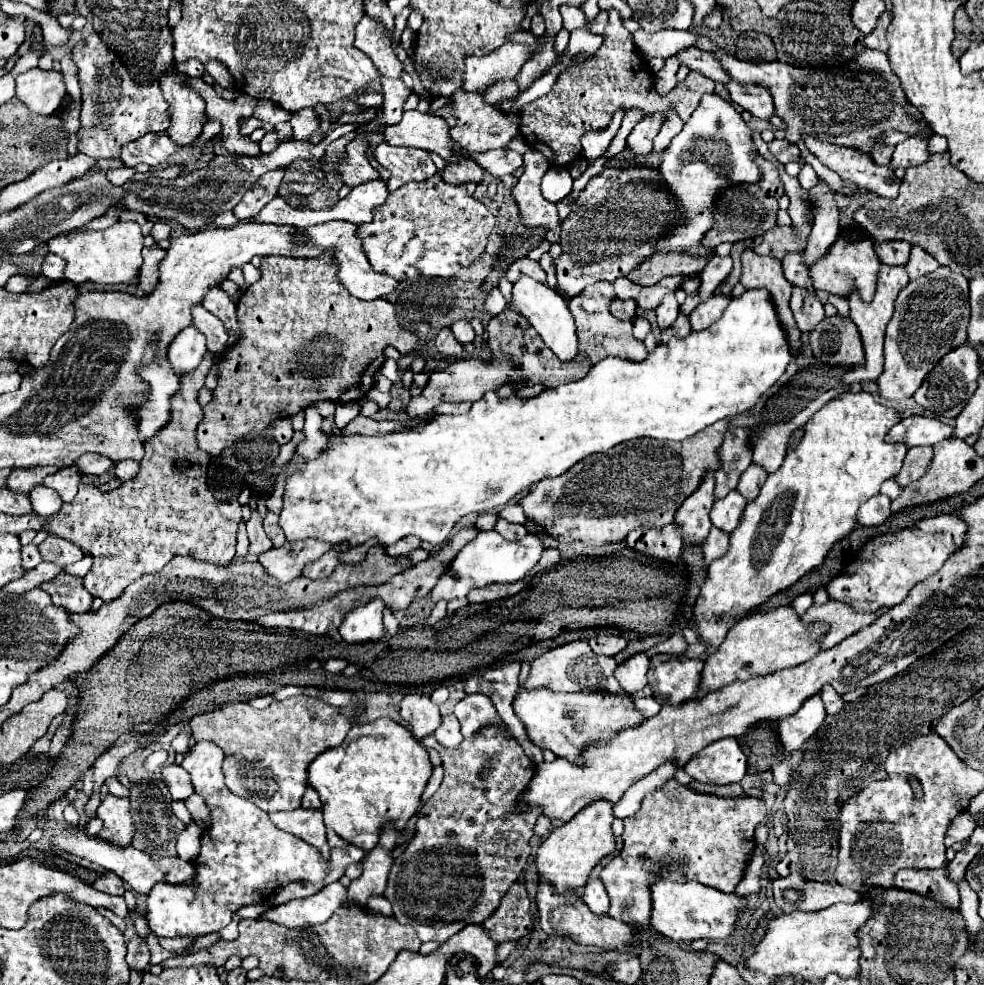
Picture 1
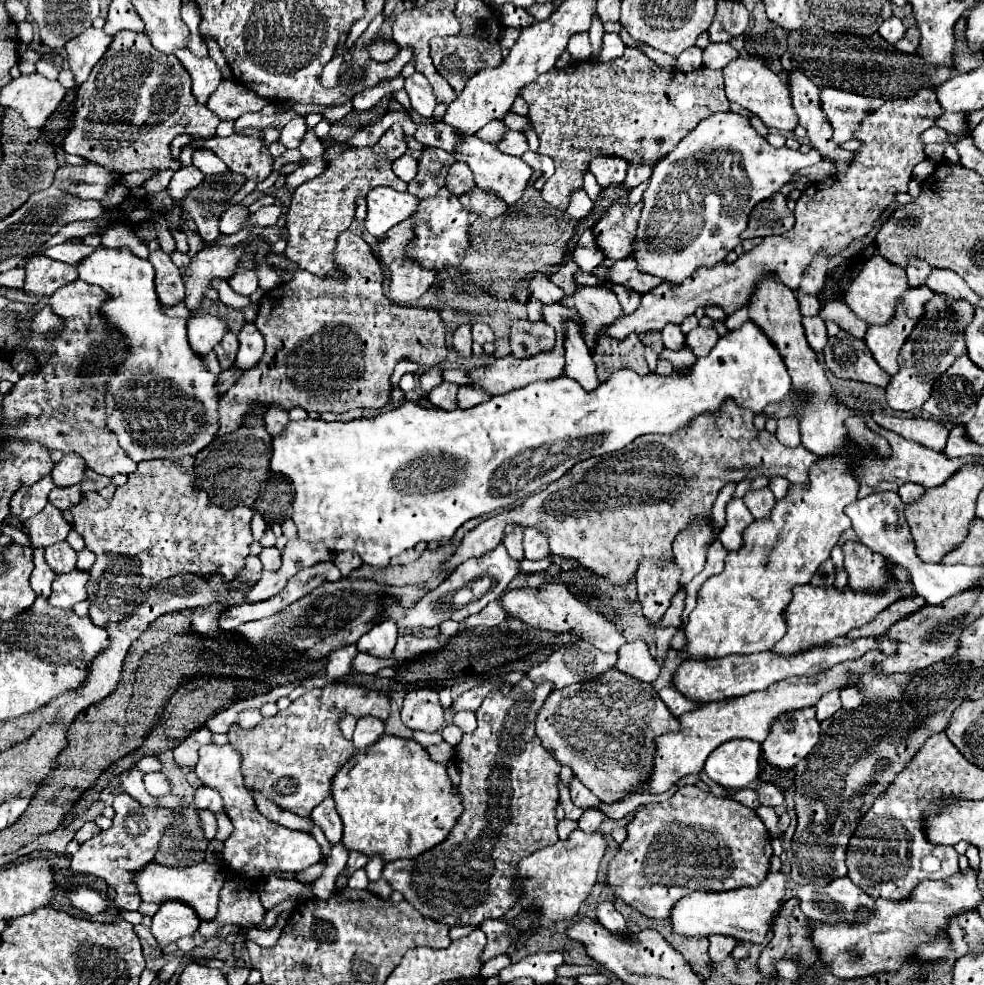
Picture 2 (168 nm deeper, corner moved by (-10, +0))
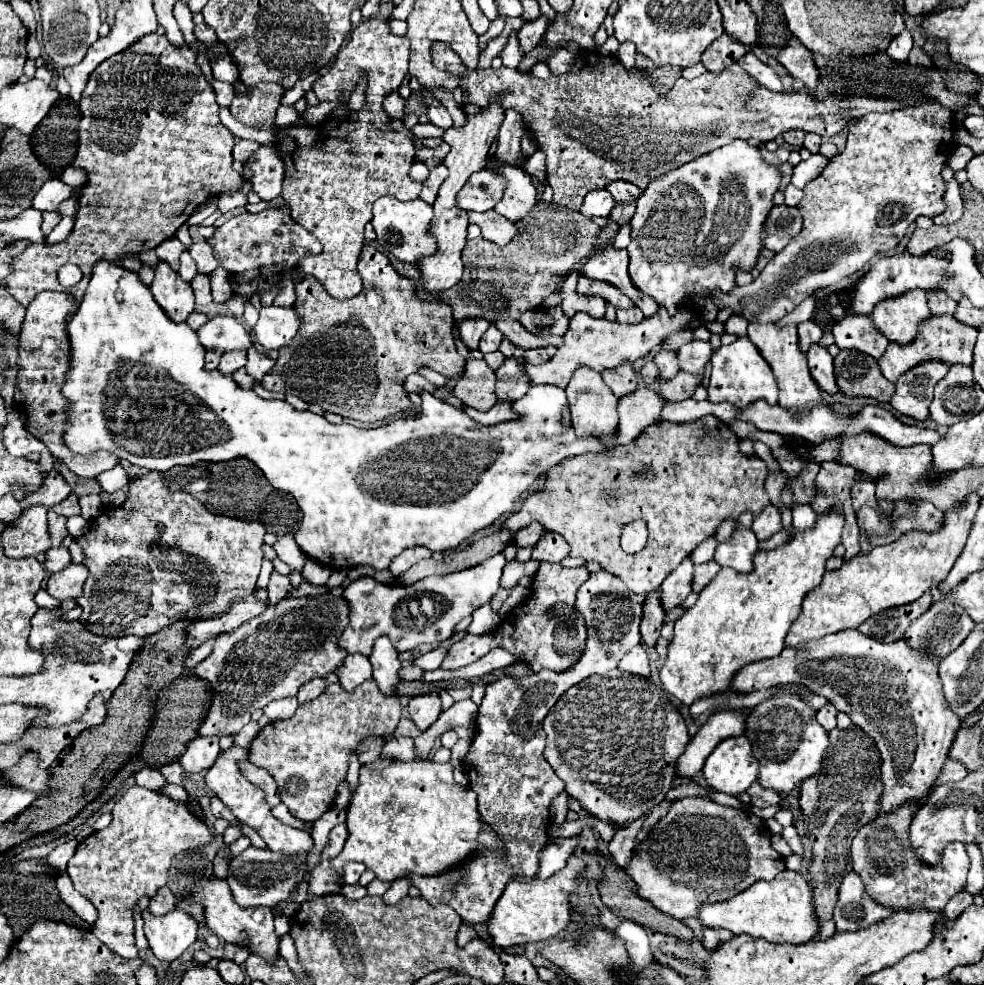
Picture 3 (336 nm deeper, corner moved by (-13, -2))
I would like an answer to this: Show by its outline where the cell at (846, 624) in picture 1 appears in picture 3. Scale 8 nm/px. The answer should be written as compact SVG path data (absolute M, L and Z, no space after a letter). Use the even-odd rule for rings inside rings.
M926 591L918 601L910 603L910 605L892 607L890 611L882 611L882 613L874 615L874 619L868 619L866 623L862 623L862 627L858 627L858 631L868 637L874 637L878 641L884 641L884 643L902 639L908 625L918 615L922 615L930 605L932 605L932 597Z

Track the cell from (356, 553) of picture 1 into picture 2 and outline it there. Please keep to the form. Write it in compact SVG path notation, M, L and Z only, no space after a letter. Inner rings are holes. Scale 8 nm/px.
M343 551L343 553L339 553L339 555L335 555L335 557L333 557L333 563L339 567L341 577L345 579L345 577L349 577L349 573L351 573L353 569L359 569L363 561L359 559L359 555L357 555L357 553Z

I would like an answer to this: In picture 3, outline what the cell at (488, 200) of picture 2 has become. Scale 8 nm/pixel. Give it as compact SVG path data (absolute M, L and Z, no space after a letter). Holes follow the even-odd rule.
M494 209L484 213L468 211L468 217L470 217L470 223L476 223L482 229L482 237L496 245L506 245L516 235L516 225L510 219L498 215Z

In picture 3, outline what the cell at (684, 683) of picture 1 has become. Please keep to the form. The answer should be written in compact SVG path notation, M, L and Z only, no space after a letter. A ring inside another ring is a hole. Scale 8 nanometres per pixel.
M846 629L814 643L802 643L802 647L784 649L778 657L744 665L732 677L730 689L750 693L782 683L802 683L824 695L874 739L882 755L884 795L880 813L890 813L904 801L920 799L934 785L950 743L962 725L944 697L938 665L928 655L912 649L906 639L882 643L856 629Z

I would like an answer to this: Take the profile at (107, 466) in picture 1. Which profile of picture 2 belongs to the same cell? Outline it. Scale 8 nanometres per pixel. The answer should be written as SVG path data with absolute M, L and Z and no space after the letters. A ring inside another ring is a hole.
M67 453L55 465L51 475L53 475L53 481L55 481L57 487L71 487L71 485L77 485L83 479L83 471L85 471L83 459L75 453Z

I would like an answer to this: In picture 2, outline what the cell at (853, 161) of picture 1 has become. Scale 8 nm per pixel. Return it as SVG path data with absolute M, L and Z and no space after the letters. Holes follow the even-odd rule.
M789 71L789 87L793 97L793 109L799 115L799 125L807 129L811 145L825 155L827 161L837 167L851 163L853 153L839 149L832 141L832 127L821 109L821 91L799 71Z

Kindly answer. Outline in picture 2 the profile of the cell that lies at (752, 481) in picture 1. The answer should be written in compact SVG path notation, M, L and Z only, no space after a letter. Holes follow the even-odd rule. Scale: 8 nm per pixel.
M765 487L761 491L747 491L743 501L755 519L767 519L775 505L775 497L769 487Z

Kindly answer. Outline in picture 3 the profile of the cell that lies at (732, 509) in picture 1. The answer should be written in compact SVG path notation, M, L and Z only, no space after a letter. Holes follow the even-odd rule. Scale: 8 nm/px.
M738 527L734 533L718 545L714 561L718 561L722 567L732 567L740 573L752 571L752 555L758 549L758 539L752 529Z

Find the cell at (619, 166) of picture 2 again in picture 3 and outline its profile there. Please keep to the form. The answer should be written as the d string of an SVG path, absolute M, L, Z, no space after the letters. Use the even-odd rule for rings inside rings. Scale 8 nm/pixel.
M612 181L608 187L606 187L606 191L616 199L616 201L632 201L632 199L638 199L640 195L642 195L642 191L636 187L636 185L632 185L630 181Z

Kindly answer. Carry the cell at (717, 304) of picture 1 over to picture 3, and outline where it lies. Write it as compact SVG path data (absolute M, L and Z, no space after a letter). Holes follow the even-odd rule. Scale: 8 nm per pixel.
M690 341L678 349L680 371L700 373L700 371L704 371L710 357L712 357L710 341Z

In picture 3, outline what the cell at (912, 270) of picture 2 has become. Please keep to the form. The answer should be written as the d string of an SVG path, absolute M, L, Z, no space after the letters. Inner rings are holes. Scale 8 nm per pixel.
M928 289L926 291L926 299L928 299L928 307L932 313L950 313L954 315L956 309L956 301L948 297L948 293L940 293L940 289Z

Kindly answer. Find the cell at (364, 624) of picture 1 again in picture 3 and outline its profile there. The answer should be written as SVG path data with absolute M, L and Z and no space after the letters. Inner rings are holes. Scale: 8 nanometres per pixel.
M386 635L376 639L368 659L374 667L374 681L378 683L380 691L386 695L394 695L394 685L398 683L400 659L398 659L398 651L394 649L394 645Z

